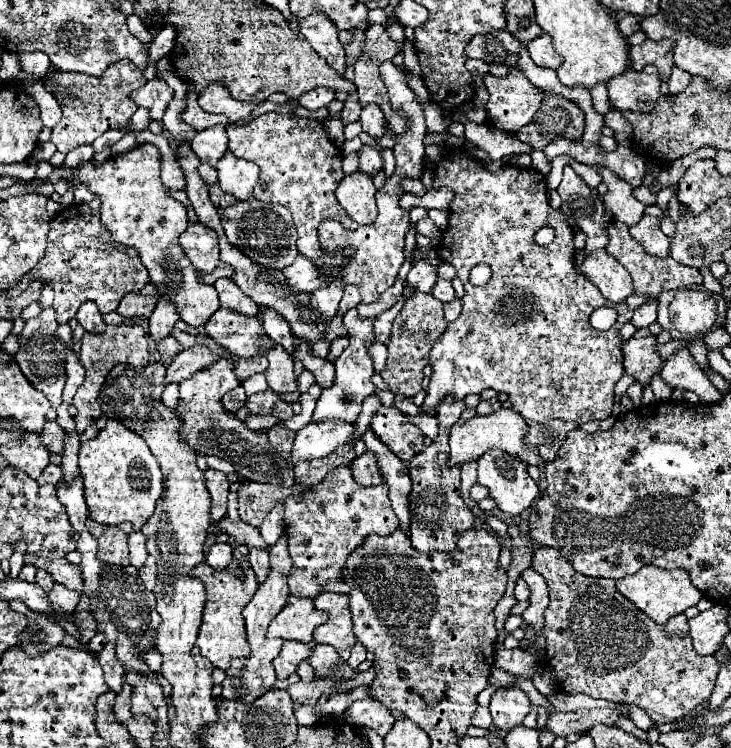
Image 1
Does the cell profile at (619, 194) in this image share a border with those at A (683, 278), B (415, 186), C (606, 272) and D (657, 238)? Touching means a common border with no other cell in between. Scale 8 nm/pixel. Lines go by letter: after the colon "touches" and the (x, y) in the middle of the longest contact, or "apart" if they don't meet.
A: touches (621, 221)
B: apart
C: apart
D: touches (637, 222)

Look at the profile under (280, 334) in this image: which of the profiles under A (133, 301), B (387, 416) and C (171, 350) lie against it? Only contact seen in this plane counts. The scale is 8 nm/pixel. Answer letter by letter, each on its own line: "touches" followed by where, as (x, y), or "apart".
A: apart
B: apart
C: apart

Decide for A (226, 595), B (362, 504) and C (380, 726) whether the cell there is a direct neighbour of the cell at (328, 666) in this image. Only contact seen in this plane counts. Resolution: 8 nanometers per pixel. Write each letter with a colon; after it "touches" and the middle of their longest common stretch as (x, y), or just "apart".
A: apart
B: apart
C: apart

